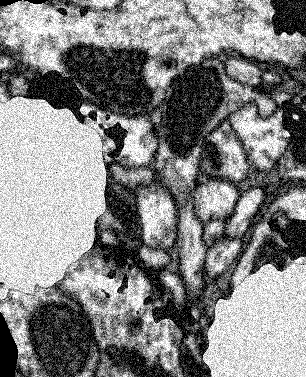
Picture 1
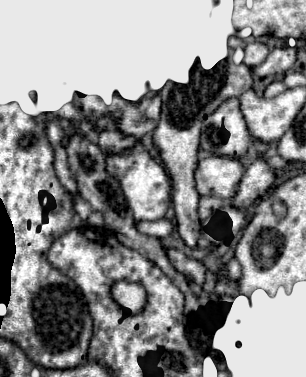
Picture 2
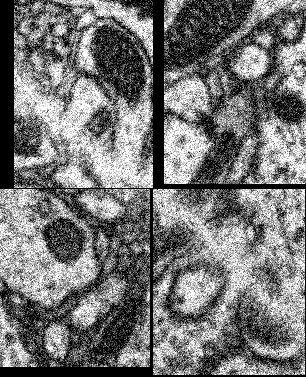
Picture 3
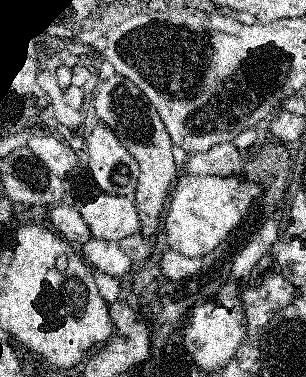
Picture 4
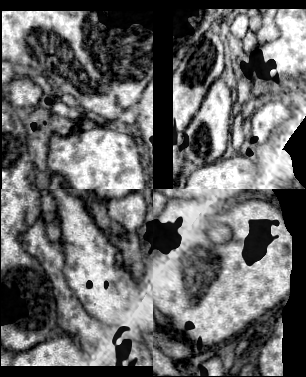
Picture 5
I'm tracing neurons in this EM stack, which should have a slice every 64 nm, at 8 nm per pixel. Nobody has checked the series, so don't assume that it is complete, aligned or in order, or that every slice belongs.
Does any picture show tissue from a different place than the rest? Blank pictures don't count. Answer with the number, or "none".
none

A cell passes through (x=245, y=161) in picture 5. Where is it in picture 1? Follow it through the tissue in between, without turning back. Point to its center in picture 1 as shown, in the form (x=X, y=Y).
(x=217, y=199)

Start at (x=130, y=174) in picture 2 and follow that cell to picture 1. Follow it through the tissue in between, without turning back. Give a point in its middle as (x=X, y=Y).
(x=157, y=213)

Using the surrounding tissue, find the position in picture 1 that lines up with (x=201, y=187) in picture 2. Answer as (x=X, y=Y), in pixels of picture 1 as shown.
(x=205, y=213)

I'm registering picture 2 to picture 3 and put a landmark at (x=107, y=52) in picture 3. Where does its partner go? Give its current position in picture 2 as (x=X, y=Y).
(x=214, y=73)

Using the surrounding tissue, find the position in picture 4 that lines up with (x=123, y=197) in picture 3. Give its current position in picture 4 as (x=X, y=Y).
(x=134, y=254)

